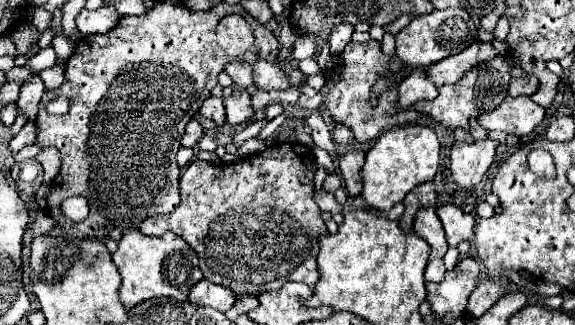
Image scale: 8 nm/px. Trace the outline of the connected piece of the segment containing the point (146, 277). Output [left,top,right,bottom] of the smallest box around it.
[113,229,203,309]

